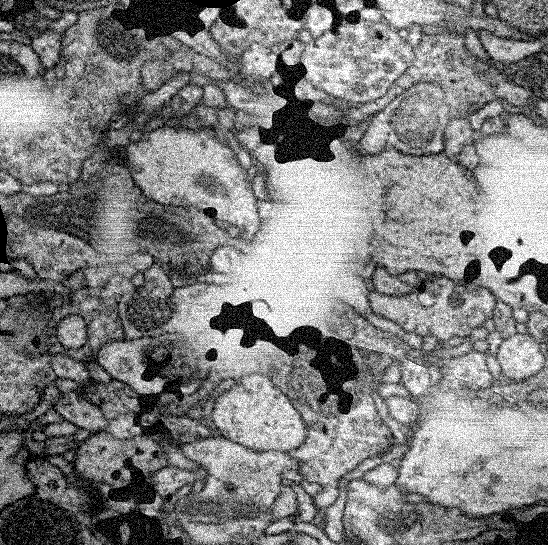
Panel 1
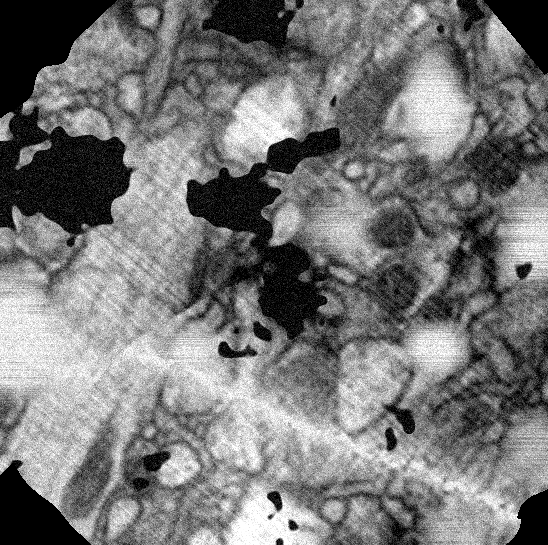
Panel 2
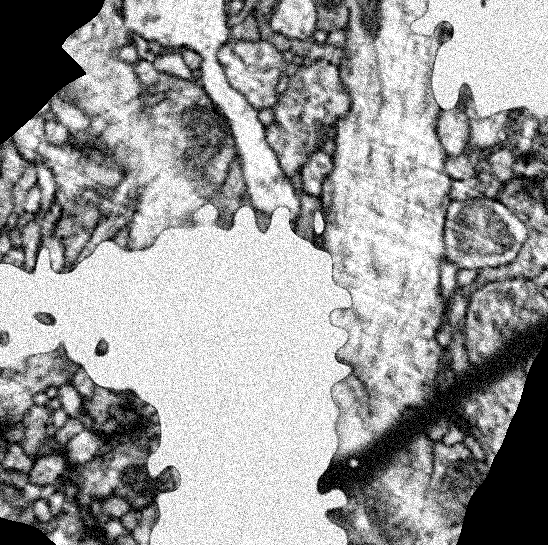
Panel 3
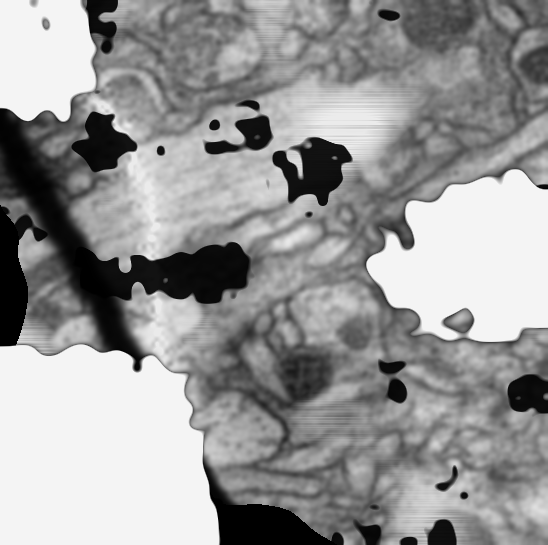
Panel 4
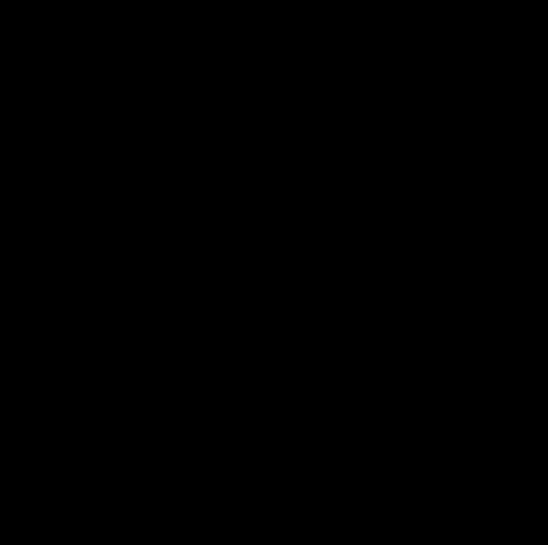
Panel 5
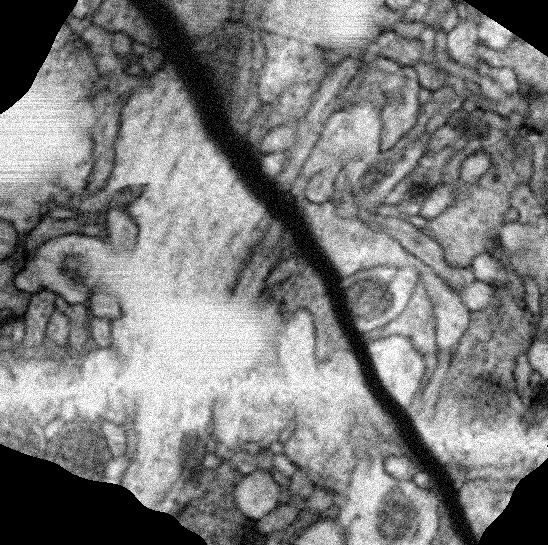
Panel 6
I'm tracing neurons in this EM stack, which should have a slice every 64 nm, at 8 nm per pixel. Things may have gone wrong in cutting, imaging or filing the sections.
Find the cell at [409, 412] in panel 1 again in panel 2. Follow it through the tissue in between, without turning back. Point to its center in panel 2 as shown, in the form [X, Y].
[283, 471]

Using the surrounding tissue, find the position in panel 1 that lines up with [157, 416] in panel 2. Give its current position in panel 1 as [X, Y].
[505, 306]

